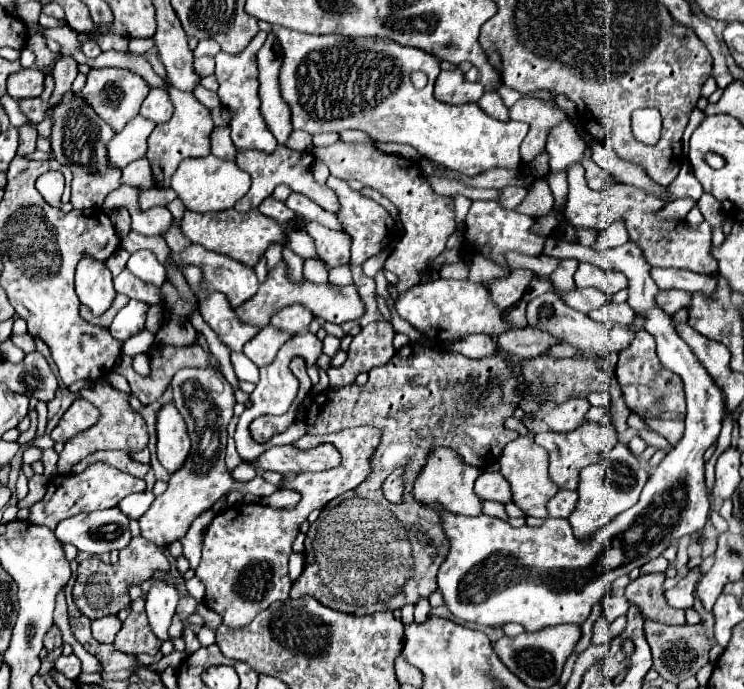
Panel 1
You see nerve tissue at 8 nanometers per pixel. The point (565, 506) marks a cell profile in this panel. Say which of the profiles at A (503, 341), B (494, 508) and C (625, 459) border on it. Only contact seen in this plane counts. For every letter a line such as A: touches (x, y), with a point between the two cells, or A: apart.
A: apart
B: apart
C: touches (576, 504)

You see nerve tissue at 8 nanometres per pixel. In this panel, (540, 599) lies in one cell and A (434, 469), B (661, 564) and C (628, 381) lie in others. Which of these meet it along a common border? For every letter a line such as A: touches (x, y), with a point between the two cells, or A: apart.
A: touches (459, 514)
B: touches (651, 560)
C: touches (677, 375)

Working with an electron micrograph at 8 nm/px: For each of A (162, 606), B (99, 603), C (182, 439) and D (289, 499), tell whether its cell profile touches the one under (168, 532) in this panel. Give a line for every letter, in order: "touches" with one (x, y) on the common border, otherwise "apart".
A: apart
B: touches (152, 541)
C: touches (187, 433)
D: touches (269, 494)

